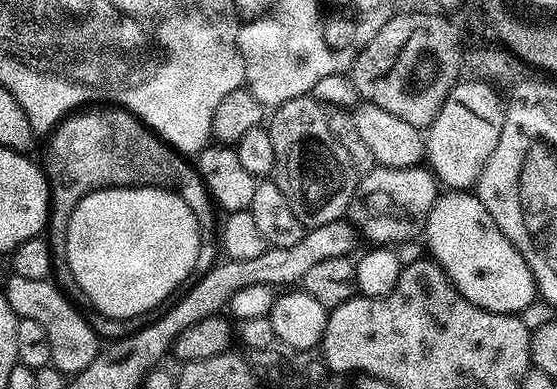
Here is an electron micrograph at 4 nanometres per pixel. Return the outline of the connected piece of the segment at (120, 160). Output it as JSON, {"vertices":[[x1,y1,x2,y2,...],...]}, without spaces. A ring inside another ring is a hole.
{"vertices":[[95,104,90,108,80,109,78,112,64,118,55,127,49,141,51,143,47,146,47,166,45,162,47,189,49,191,45,237,51,249,53,278,64,294,71,296,77,290,75,277,67,263,69,220,73,216,77,204,81,204,81,200,85,200,85,196,109,188,148,186,154,190,169,190,171,193,181,196,181,200,185,200,185,204,189,204,189,212,193,212,193,216,199,225,199,251,197,252,195,274,208,274,217,261,217,255,215,255,215,250,217,254,217,218,215,222,217,210,211,201,211,193,205,188,199,171,195,169,194,165,179,151,173,149,168,142,164,142,154,130,149,129,136,114,114,104]]}

